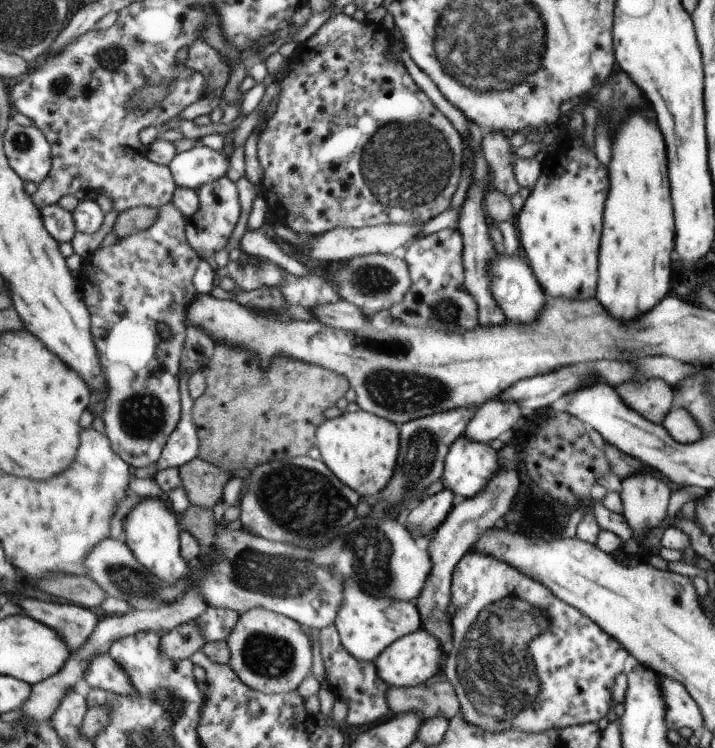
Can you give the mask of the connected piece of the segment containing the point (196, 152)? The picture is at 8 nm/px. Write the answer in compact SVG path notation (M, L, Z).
M201 143L191 150L177 153L168 164L177 186L199 190L203 184L221 179L227 174L229 156Z

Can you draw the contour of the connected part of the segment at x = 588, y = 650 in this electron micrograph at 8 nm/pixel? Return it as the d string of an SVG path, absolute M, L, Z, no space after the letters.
M467 552L467 556L459 559L459 566L454 568L455 588L450 590L450 600L455 606L455 614L451 616L451 640L444 649L447 660L447 668L443 668L443 678L455 688L455 693L461 704L461 718L467 720L467 724L479 726L481 730L489 730L489 732L501 732L501 730L509 728L517 728L521 732L545 732L549 728L557 730L573 725L574 723L597 723L597 718L603 716L609 708L609 688L615 680L615 676L625 670L623 662L627 658L627 651L622 646L619 646L618 641L608 634L604 629L599 628L598 624L587 617L578 609L559 600L545 585L539 584L531 577L525 578L523 574L519 574L517 570L509 568L508 564L503 564L499 560L493 560L489 556L483 554L473 554Z

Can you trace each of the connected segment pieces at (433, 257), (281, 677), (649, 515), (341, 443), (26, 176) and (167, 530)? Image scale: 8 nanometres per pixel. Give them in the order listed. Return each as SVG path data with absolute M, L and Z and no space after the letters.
M443 229L412 241L406 246L403 260L409 271L410 290L401 303L388 308L392 318L407 326L437 328L443 332L465 332L478 324L478 306L463 288L463 242L460 232Z
M253 608L240 615L228 643L232 654L230 666L247 686L259 692L268 695L289 694L312 675L311 638L298 622L271 609Z
M635 472L621 480L618 493L623 507L623 518L629 524L636 542L639 543L647 532L659 528L667 516L669 488L650 472Z
M359 409L325 420L319 428L316 446L322 460L347 488L354 489L359 496L376 496L393 478L399 436L391 421Z
M11 122L4 140L11 168L23 180L41 184L51 174L54 153L42 129L36 125L20 126Z
M157 496L143 498L126 515L123 528L125 541L137 560L143 562L151 572L155 572L155 576L159 576L167 586L179 584L189 574L191 564L182 555L183 528L180 516L174 512L172 506L168 508L164 500Z

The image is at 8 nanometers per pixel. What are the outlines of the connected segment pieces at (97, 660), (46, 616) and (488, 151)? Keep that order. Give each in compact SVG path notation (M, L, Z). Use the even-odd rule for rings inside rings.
M99 654L91 658L89 668L85 672L85 681L93 689L103 689L121 696L137 696L137 688L133 686L129 674L118 667L116 660L110 655Z
M22 598L18 607L35 620L42 621L49 628L55 628L71 646L71 653L83 648L85 640L95 632L102 617L98 609L94 610L75 603L60 604L45 602L35 598Z
M487 132L482 134L480 146L487 168L491 172L493 188L505 196L513 196L519 188L511 172L511 146L507 138L499 132Z

